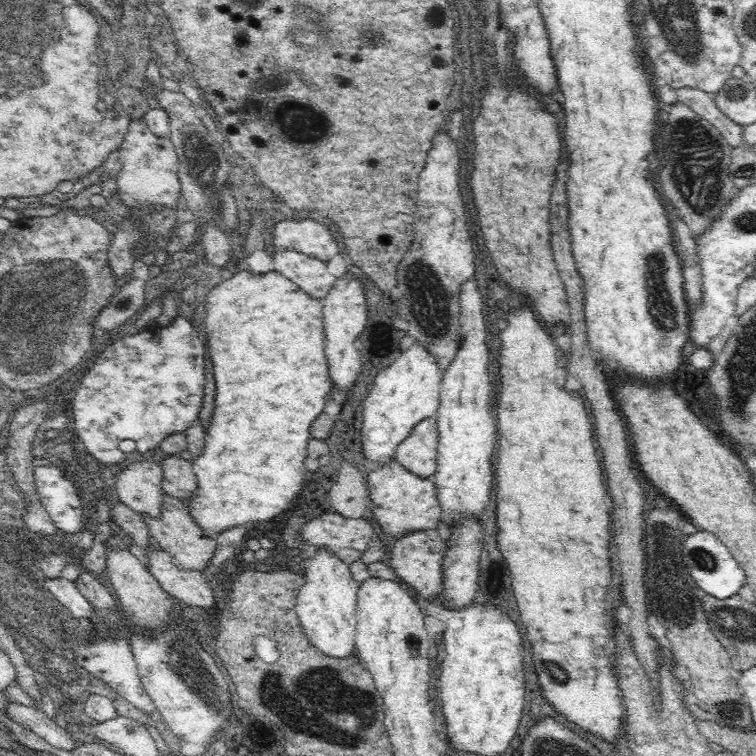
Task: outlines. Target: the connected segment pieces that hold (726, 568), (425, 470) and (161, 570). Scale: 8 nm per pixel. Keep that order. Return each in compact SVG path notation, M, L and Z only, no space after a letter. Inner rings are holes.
M700 531L698 534L684 537L682 558L684 558L684 564L686 564L690 577L694 578L694 582L700 586L700 592L719 600L735 596L747 582L745 572L739 562L733 557L728 547L711 532Z
M435 417L422 419L395 450L395 460L422 477L432 478L437 464L439 432Z
M162 548L148 549L148 568L163 590L174 598L198 608L210 608L214 593L203 571L182 571Z

